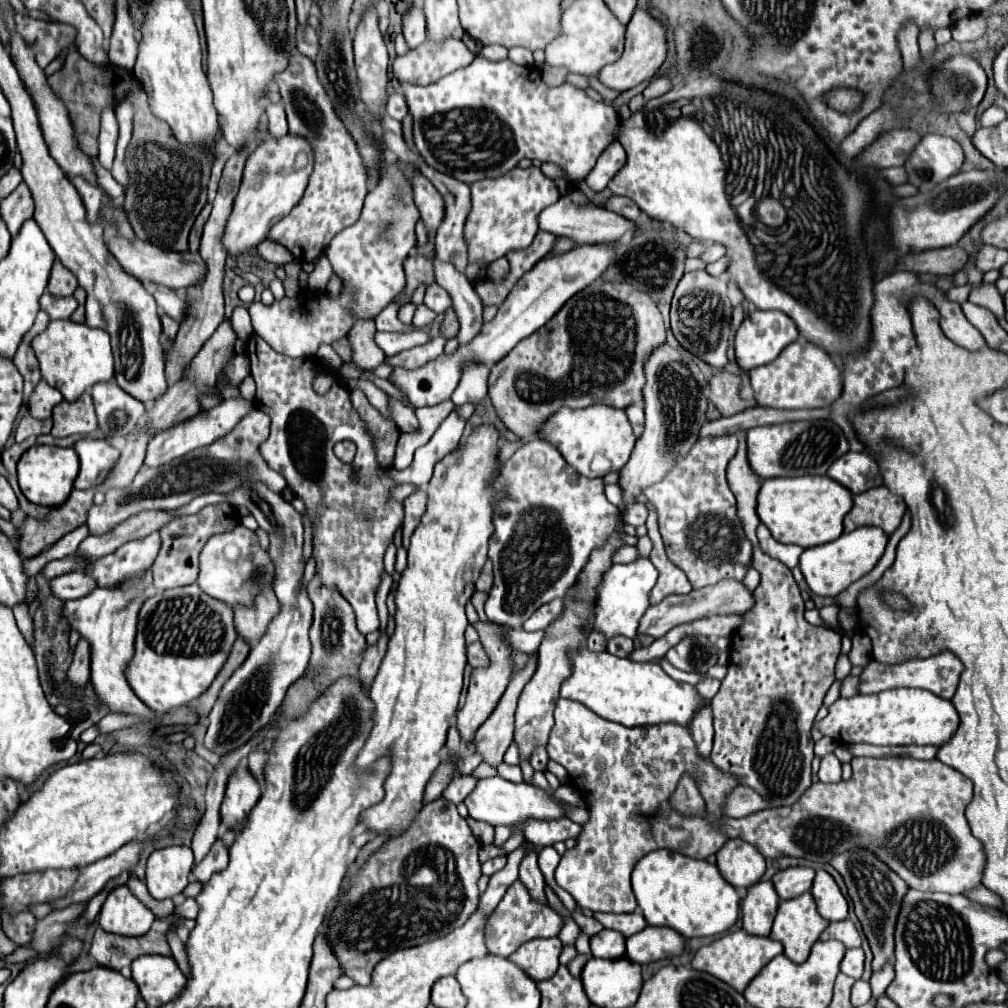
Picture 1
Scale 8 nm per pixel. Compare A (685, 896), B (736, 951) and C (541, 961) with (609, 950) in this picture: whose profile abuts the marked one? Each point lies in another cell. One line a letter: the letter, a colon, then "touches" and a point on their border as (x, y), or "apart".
A: apart
B: apart
C: apart

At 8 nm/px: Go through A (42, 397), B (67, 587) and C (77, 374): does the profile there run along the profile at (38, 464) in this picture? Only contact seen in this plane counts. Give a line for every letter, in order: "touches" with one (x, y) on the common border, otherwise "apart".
A: apart
B: apart
C: apart

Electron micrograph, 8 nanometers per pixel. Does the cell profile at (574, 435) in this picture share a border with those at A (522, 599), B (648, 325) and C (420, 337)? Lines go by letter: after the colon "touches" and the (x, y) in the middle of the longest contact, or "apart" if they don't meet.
A: touches (566, 460)
B: touches (579, 408)
C: apart

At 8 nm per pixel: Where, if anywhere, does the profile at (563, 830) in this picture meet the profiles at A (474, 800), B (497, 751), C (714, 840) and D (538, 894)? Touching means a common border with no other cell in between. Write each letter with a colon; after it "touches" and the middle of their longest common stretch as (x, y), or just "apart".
A: touches (539, 820)
B: apart
C: touches (580, 832)
D: touches (534, 844)

